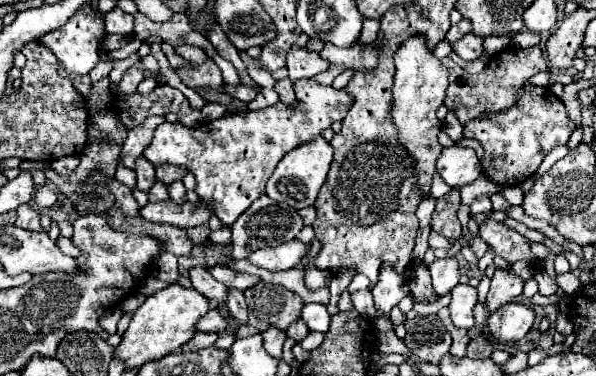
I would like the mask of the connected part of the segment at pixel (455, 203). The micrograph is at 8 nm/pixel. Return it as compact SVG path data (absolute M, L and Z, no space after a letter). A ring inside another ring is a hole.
M453 188L449 194L445 194L443 198L437 200L437 206L435 206L435 212L431 218L431 228L452 241L461 238L461 224L457 220L459 206L461 206L459 190Z

